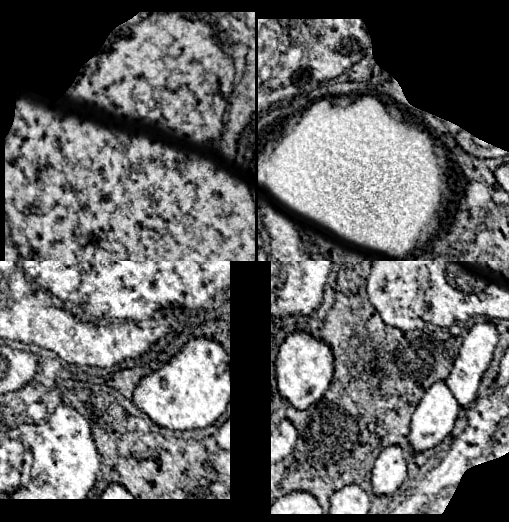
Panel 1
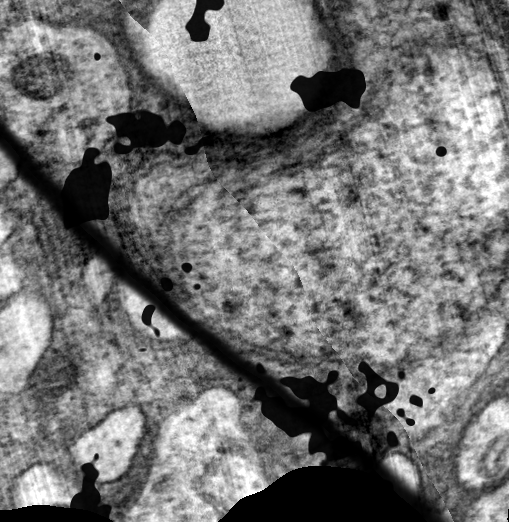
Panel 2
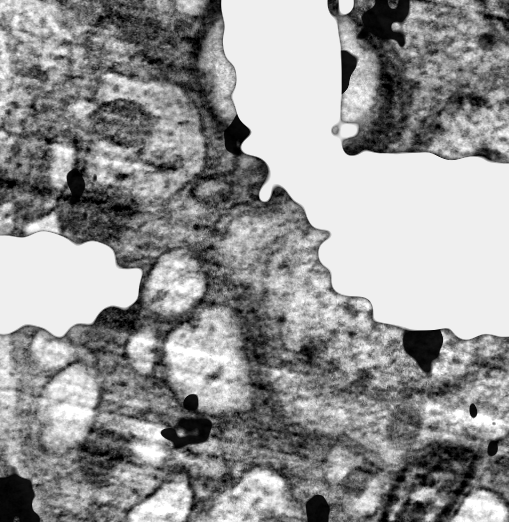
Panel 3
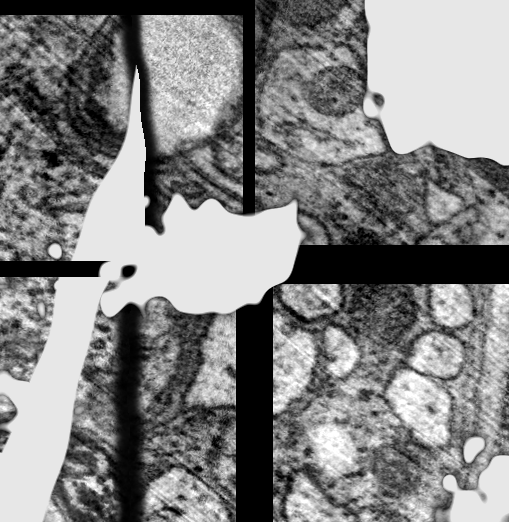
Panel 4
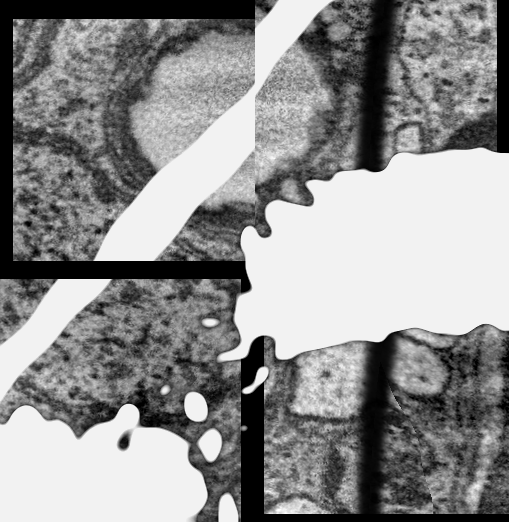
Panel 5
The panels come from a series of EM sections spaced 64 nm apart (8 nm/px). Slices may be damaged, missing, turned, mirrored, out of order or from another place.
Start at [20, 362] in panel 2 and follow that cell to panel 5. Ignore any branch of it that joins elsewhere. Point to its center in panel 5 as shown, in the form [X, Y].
[416, 368]

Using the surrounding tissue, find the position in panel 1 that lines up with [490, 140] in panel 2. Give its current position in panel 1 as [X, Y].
[99, 78]

